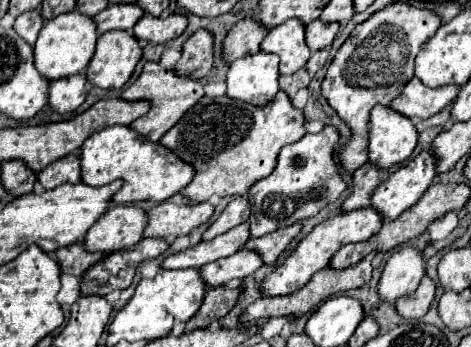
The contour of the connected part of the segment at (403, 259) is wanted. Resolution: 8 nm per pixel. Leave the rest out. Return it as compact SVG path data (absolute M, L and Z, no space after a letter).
M404 246L388 258L378 284L378 294L382 300L394 302L400 296L416 292L424 274L426 260L422 258L422 250Z

